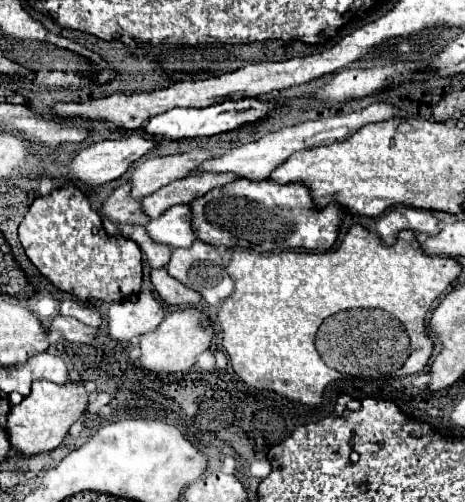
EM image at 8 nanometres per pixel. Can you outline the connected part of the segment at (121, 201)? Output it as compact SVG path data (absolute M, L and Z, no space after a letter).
M130 183L118 187L104 201L104 213L114 223L138 223L138 225L148 223L146 215L142 215L142 207L138 207L138 199L130 199Z

